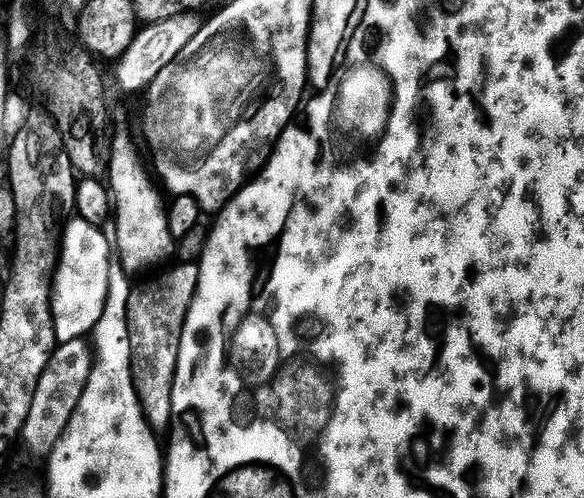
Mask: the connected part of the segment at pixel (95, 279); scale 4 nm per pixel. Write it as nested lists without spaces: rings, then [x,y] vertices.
[[[73,218],[68,225],[63,225],[62,236],[64,232],[64,245],[58,248],[58,263],[62,265],[62,274],[54,274],[54,279],[58,283],[58,292],[52,292],[52,318],[54,320],[54,330],[56,338],[60,344],[83,340],[89,334],[95,332],[98,322],[104,313],[106,298],[108,297],[108,282],[110,280],[110,270],[114,263],[114,248],[104,237],[105,229],[103,227],[91,224],[79,218]]]

